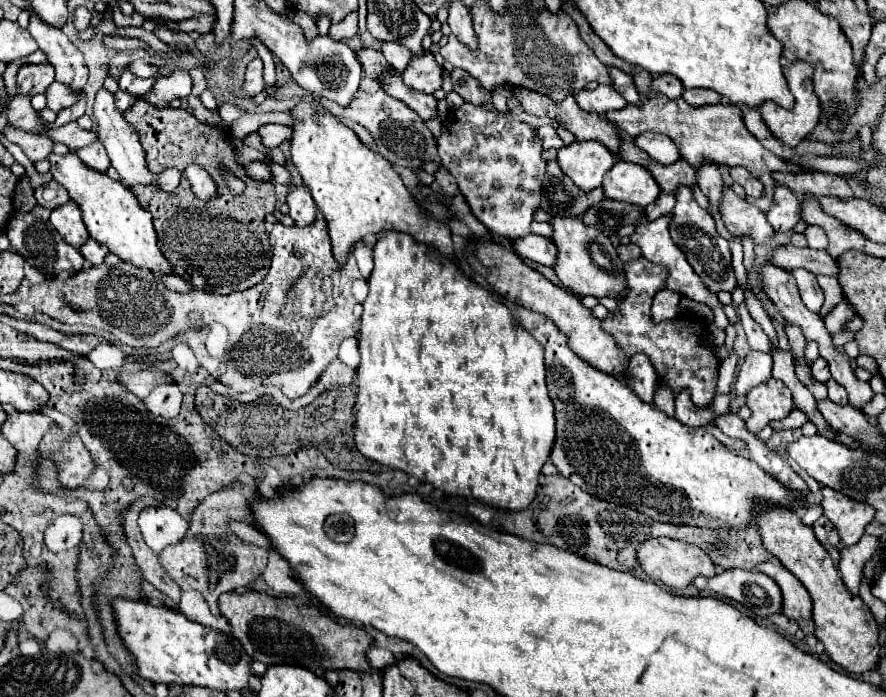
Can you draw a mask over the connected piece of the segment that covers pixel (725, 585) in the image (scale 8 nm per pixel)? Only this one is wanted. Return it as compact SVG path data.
M732 569L710 579L696 579L694 585L702 591L712 591L728 597L760 617L782 613L782 591L770 577L756 571Z

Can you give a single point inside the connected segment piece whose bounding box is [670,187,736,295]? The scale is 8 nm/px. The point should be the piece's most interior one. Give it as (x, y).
(692, 229)

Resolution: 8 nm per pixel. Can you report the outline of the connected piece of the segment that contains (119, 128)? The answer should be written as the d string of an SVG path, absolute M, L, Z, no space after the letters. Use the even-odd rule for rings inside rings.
M100 89L96 93L96 99L94 99L94 121L96 121L96 135L98 135L98 141L104 145L108 157L110 157L110 163L114 165L114 169L120 173L122 181L132 187L132 185L140 185L140 183L158 183L164 191L172 191L176 189L176 185L180 183L180 177L182 173L178 169L170 169L170 171L164 171L162 175L150 175L150 171L146 169L146 159L144 159L144 149L136 137L136 131L124 121L122 113L116 109L114 105L114 97L112 93Z

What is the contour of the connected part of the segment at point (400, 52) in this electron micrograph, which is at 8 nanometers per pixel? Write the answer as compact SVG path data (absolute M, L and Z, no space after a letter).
M380 43L380 53L386 57L386 61L396 69L396 71L404 71L406 69L406 63L408 63L408 57L412 57L412 53L408 49L404 49L404 45L400 43Z

